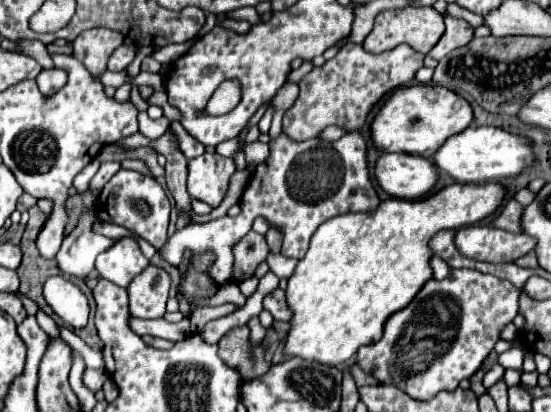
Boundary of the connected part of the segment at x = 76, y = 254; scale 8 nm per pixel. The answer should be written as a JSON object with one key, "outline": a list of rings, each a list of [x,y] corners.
{"outline":[[[83,212],[73,232],[63,240],[63,246],[57,254],[57,264],[65,274],[73,274],[77,278],[89,276],[89,272],[95,268],[95,258],[117,242],[113,238],[93,234],[91,232],[93,222],[95,214]]]}

